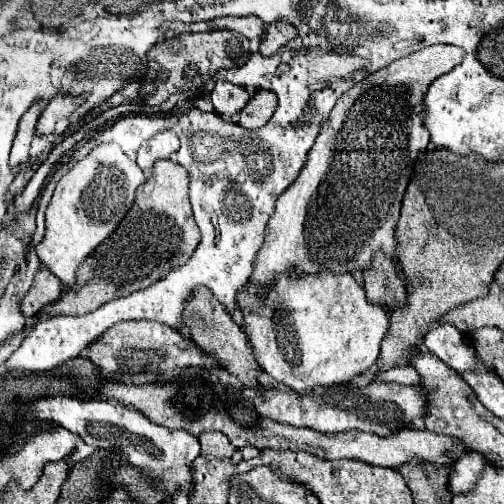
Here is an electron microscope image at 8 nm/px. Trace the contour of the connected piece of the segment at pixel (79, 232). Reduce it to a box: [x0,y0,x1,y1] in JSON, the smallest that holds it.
[34,143,146,285]

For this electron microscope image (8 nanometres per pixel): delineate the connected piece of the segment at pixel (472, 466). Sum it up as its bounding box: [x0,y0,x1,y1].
[448,451,488,495]

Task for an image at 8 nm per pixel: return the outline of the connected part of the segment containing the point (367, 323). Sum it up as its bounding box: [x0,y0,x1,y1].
[236,273,388,393]

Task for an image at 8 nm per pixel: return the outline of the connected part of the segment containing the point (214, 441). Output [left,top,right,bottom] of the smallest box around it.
[200,433,234,457]

